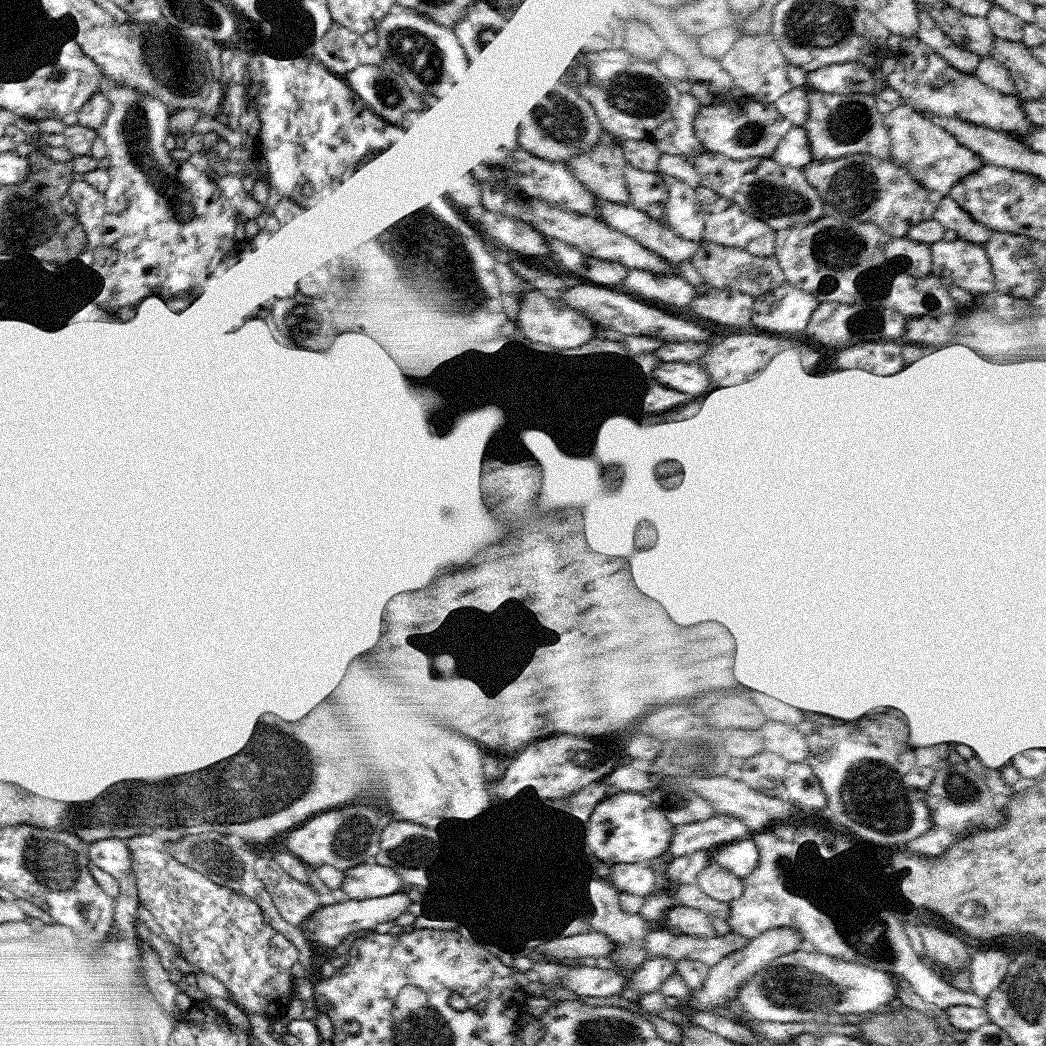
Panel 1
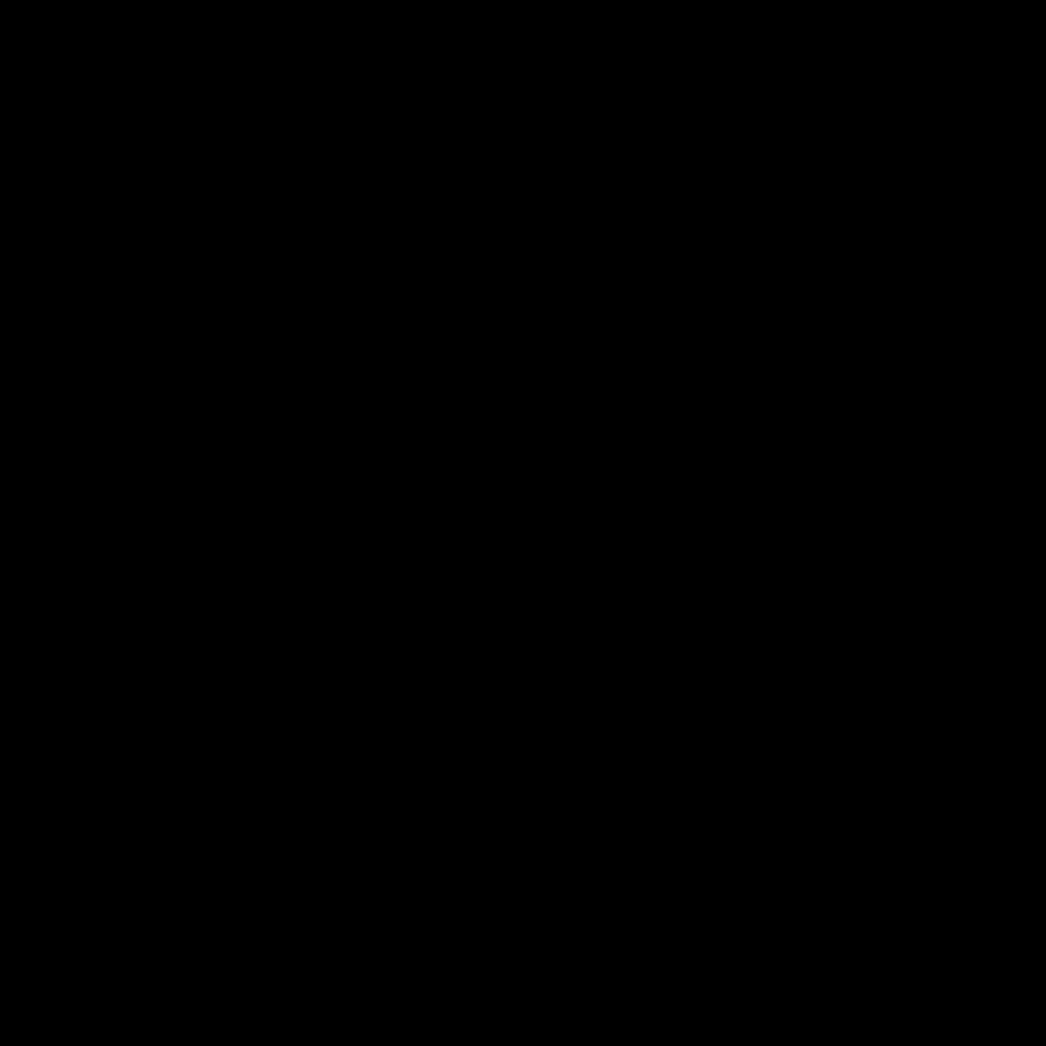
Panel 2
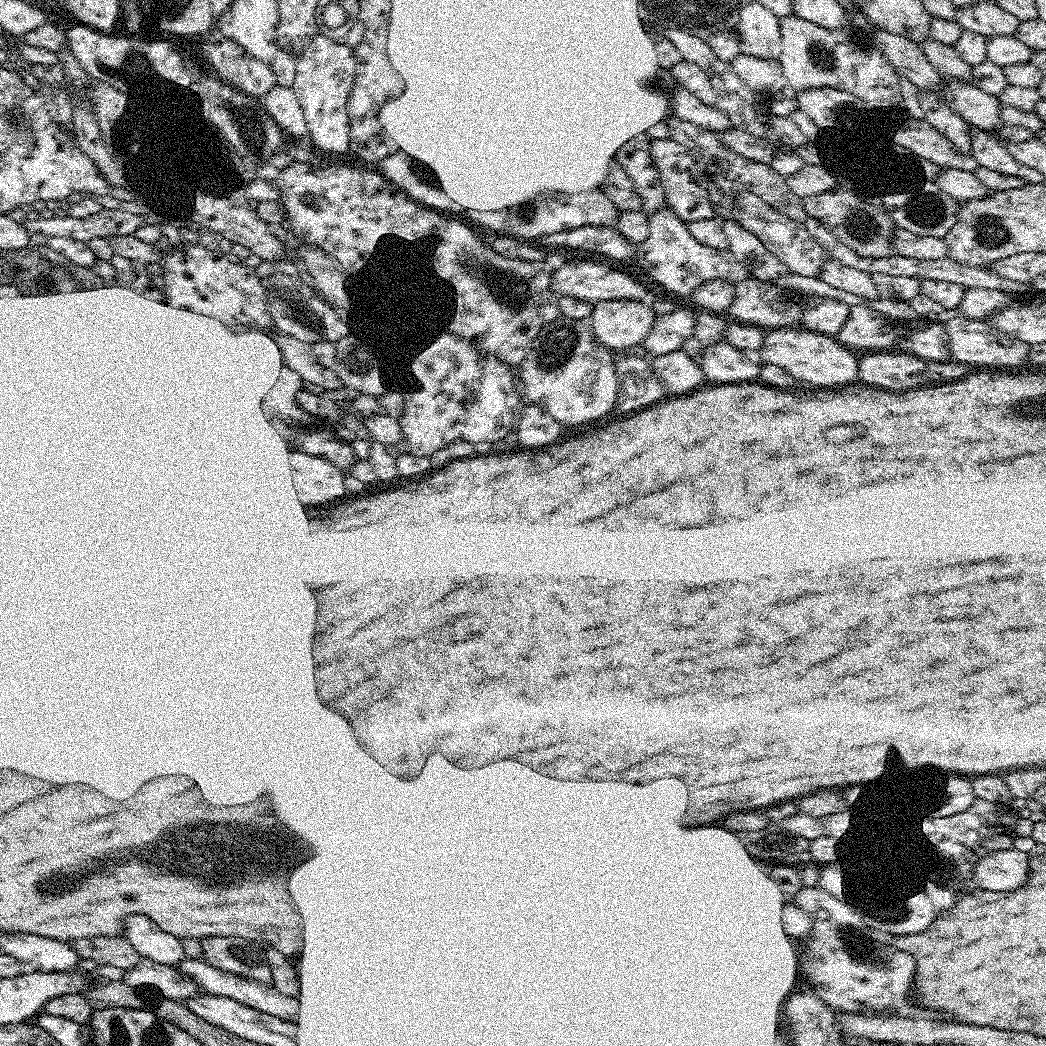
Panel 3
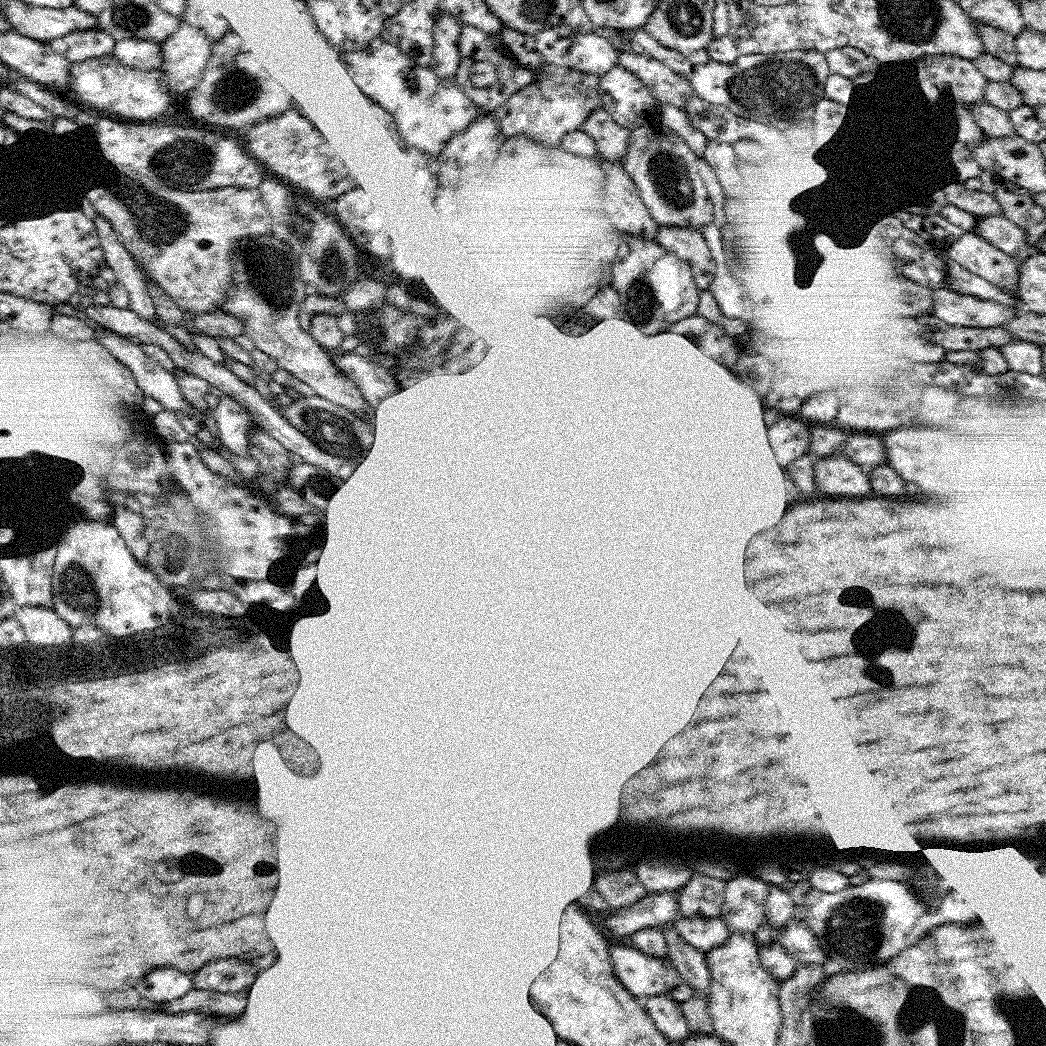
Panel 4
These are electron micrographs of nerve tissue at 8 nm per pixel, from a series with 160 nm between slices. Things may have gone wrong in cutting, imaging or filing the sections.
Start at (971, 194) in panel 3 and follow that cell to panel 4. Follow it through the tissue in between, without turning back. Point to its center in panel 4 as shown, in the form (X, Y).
(1008, 237)

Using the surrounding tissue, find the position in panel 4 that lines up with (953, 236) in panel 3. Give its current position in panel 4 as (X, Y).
(1032, 304)

